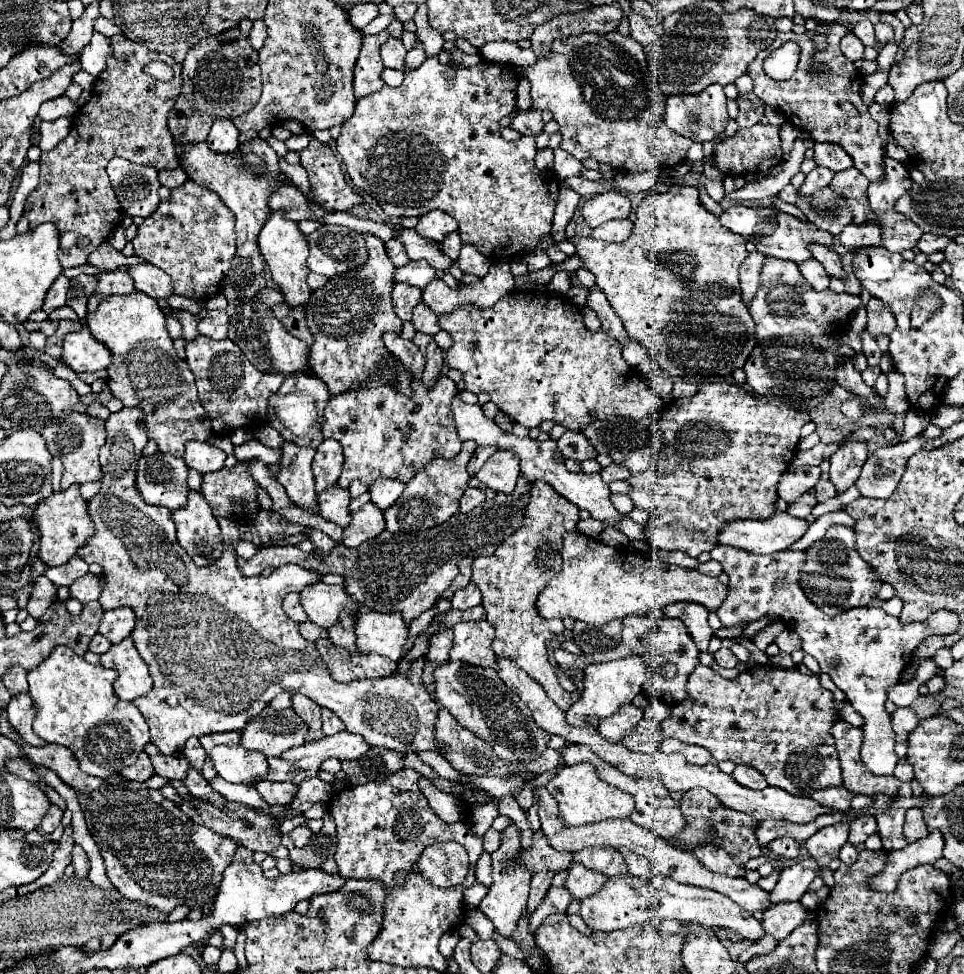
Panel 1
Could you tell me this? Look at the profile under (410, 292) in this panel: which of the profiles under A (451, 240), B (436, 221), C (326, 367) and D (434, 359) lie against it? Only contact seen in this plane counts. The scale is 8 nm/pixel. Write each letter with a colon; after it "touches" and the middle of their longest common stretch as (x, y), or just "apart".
A: apart
B: apart
C: touches (392, 304)
D: apart

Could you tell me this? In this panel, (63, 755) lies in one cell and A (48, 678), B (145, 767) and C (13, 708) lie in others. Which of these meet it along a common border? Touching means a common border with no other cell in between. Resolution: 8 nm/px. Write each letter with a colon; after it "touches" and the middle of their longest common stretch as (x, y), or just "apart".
A: touches (78, 762)
B: touches (130, 779)
C: touches (34, 746)

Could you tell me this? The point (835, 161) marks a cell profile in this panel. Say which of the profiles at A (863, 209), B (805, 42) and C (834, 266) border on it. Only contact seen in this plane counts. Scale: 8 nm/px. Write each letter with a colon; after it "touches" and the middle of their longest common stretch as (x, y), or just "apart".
A: touches (844, 169)
B: touches (841, 147)
C: apart

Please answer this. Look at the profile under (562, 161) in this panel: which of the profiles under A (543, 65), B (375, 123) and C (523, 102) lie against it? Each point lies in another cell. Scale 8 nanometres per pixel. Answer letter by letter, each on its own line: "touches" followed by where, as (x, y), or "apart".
A: touches (570, 153)
B: touches (556, 174)
C: apart

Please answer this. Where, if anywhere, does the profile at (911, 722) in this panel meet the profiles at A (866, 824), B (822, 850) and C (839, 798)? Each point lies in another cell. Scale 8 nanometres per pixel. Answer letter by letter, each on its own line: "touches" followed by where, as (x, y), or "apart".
A: apart
B: apart
C: apart

